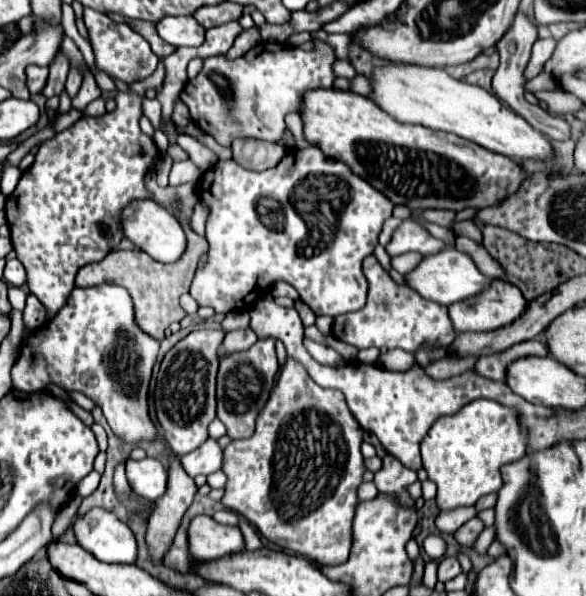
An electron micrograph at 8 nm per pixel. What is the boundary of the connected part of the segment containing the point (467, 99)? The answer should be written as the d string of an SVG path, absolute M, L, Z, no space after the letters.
M391 64L373 72L371 98L385 108L395 120L407 124L421 124L433 130L443 130L471 140L491 152L515 158L515 160L553 160L553 142L539 130L535 130L525 118L515 114L497 96L485 88L457 80L441 68Z

